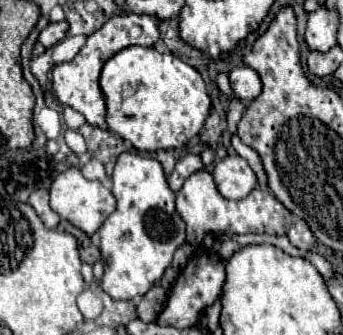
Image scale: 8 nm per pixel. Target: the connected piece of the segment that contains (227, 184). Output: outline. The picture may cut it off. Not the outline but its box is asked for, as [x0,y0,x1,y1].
[211,156,257,200]

